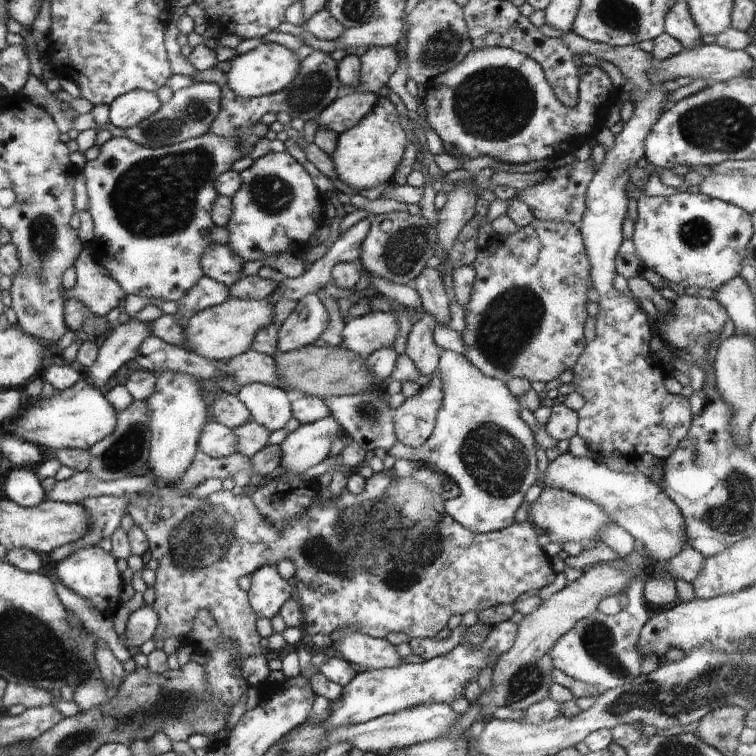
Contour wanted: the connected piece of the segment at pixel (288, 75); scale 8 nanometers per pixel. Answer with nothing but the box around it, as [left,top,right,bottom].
[227,43,301,98]

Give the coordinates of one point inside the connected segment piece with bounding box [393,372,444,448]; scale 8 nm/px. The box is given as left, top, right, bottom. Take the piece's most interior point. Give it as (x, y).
(414, 420)

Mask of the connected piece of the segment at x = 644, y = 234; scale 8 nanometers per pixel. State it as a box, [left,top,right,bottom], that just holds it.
[627,182,755,293]

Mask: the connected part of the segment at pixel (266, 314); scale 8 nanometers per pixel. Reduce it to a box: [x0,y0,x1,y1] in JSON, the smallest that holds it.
[183,298,273,361]

